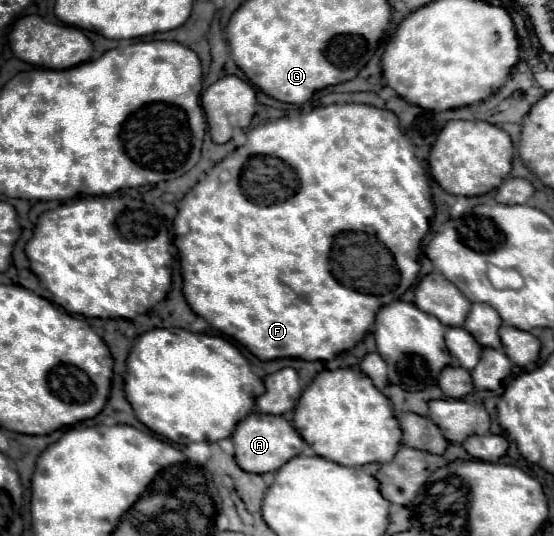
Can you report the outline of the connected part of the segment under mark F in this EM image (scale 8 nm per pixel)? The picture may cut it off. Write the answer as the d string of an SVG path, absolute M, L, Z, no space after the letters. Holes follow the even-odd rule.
M331 104L331 106L323 106L323 108L315 108L315 110L313 110L313 112L307 112L307 114L301 114L301 116L297 116L297 118L279 118L279 120L273 120L273 122L267 122L267 124L261 124L261 126L257 126L257 128L253 128L253 130L251 130L251 132L247 132L247 142L251 142L251 144L247 144L247 146L241 146L241 148L237 148L237 150L235 150L235 152L233 152L233 154L231 154L231 156L227 156L227 158L225 158L225 160L223 160L223 162L221 162L221 164L217 164L217 166L215 166L215 168L213 168L213 170L211 170L211 172L209 172L209 174L207 174L207 176L205 176L205 178L203 178L203 180L199 180L199 182L197 182L197 184L195 184L195 186L193 186L193 188L191 188L191 190L189 190L189 192L187 192L187 194L185 194L185 198L183 198L183 200L181 200L181 202L179 202L179 212L177 212L177 216L175 216L175 224L173 224L173 228L175 228L175 246L177 246L177 251L178 251L178 256L181 256L181 270L182 270L182 277L183 277L183 294L185 294L185 300L187 300L187 302L189 302L189 306L191 306L191 310L193 310L193 312L195 312L195 314L199 314L199 316L201 316L201 318L205 318L205 320L207 320L207 322L209 322L209 325L210 325L210 326L211 326L211 327L212 327L212 328L213 328L213 329L214 329L214 330L215 330L215 331L217 331L217 332L219 332L219 333L220 333L220 334L221 334L221 335L223 335L223 336L229 336L229 338L235 338L235 340L237 340L237 342L241 342L241 345L242 345L242 346L244 346L244 347L246 347L246 348L247 348L247 349L248 349L248 350L251 350L251 352L253 352L253 354L255 354L255 356L257 356L257 358L261 358L261 360L273 360L273 358L301 358L301 360L333 360L333 358L335 358L335 356L337 356L337 354L341 354L341 352L345 352L345 350L349 350L349 348L353 348L353 346L355 346L355 344L357 344L357 342L359 342L359 340L361 340L361 338L363 338L363 336L365 336L365 334L367 334L367 330L369 330L369 328L371 328L371 324L373 324L373 320L375 320L375 314L376 314L376 313L377 313L377 312L378 312L378 310L379 310L379 309L380 309L380 307L382 307L382 306L384 306L384 305L386 305L386 304L389 304L389 303L390 303L390 302L391 302L391 301L393 301L393 299L394 299L394 296L395 296L395 298L397 298L397 299L398 299L398 298L400 298L400 297L401 297L401 296L402 296L402 295L403 295L403 294L404 294L404 293L405 293L405 292L406 292L406 291L407 291L407 290L408 290L408 289L409 289L409 288L410 288L410 287L411 287L411 286L413 286L413 285L415 285L415 284L416 284L416 283L417 283L417 279L418 279L418 275L419 275L419 271L420 271L420 264L419 264L419 252L421 252L421 250L419 250L419 246L421 246L421 240L423 240L423 236L425 236L425 234L427 234L427 230L429 230L429 218L431 218L431 216L433 216L433 202L431 202L431 204L429 204L429 182L427 182L427 174L425 174L425 168L423 168L423 164L421 164L421 162L419 162L419 160L417 160L417 158L415 158L415 152L413 152L413 144L411 144L411 142L409 142L409 140L407 140L407 138L405 138L405 136L403 136L403 134L401 134L401 130L399 130L399 124L397 124L397 116L395 116L395 114L393 114L393 112L391 112L391 110L381 110L381 108L375 108L375 106L367 106L367 104ZM341 230L355 230L355 232L375 232L375 236L379 236L379 240L383 240L383 244L387 244L387 248L389 248L389 250L391 250L391 254L393 254L393 257L394 257L394 260L395 260L395 262L396 262L396 266L397 266L397 268L398 268L398 270L399 270L399 272L400 272L400 281L399 281L399 284L398 284L398 285L397 285L397 287L396 287L396 288L395 288L395 290L394 290L394 296L393 296L393 295L392 295L392 294L391 294L391 293L388 293L388 294L385 294L385 295L380 295L380 296L377 296L377 295L372 295L372 294L365 294L365 293L363 293L363 292L362 292L362 293L360 293L360 292L357 292L357 290L349 290L349 288L345 288L345 286L341 286L341 284L339 284L339 282L337 282L337 280L335 280L335 278L333 278L333 275L332 275L332 273L331 273L331 272L330 272L330 270L329 270L329 255L330 255L330 252L331 252L331 248L332 248L332 244L333 244L333 236L335 236L335 234L337 234L337 232L341 232Z

